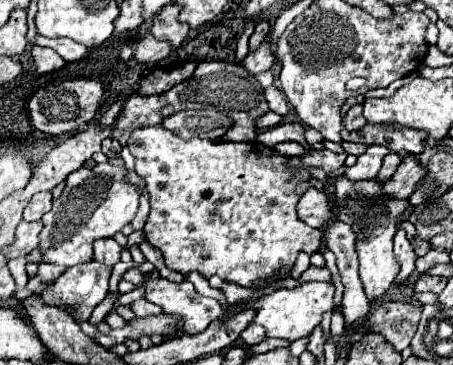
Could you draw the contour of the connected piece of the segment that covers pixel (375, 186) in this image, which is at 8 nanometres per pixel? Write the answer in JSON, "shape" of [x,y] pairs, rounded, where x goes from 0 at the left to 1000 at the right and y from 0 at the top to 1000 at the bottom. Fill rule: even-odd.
{"shape":[[[744,482],[735,493],[735,581],[740,597],[766,608],[788,641],[788,701],[792,701],[792,756],[806,784],[810,816],[823,827],[845,811],[881,751],[881,723],[868,696],[868,647],[885,614],[885,592],[898,575],[903,553],[881,548],[872,537],[854,537],[845,526],[845,499],[832,488],[806,499],[775,499],[762,482]]]}

